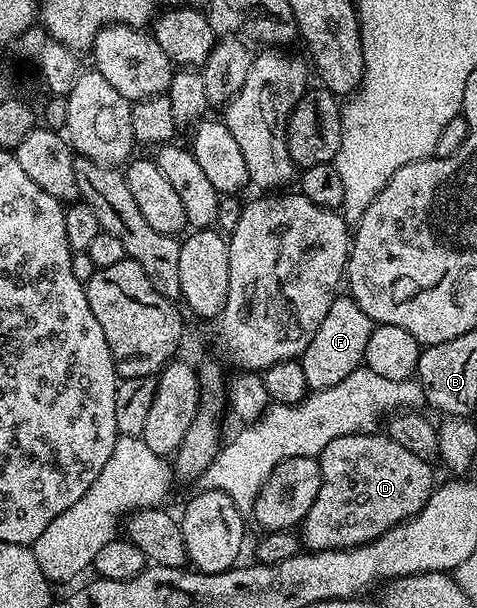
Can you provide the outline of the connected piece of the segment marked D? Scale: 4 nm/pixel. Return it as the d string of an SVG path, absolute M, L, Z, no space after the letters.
M363 433L360 435L341 435L336 441L328 441L321 455L317 456L320 465L320 493L312 501L312 509L302 518L300 538L307 552L311 551L347 551L349 547L359 547L372 542L388 529L403 523L420 509L434 492L436 480L429 462L416 453L408 453L404 445L396 445L385 433Z

